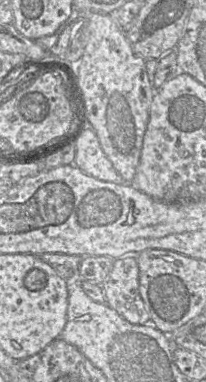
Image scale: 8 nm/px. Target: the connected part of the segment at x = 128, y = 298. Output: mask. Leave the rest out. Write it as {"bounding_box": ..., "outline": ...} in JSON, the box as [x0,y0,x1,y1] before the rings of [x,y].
{"bounding_box":[102,255,151,325],"outline":[[[137,255],[114,260],[113,268],[102,284],[106,304],[132,324],[151,325],[150,315],[139,292]]]}

